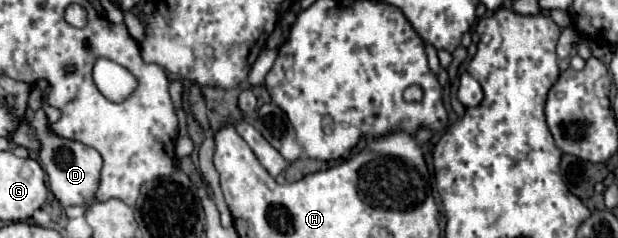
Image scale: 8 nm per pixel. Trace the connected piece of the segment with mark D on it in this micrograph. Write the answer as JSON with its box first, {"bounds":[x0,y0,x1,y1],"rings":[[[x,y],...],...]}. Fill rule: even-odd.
{"bounds":[22,112,102,206],"rings":[[[26,112],[22,116],[22,120],[26,124],[30,124],[30,128],[34,130],[34,136],[40,142],[38,162],[44,168],[44,172],[48,174],[50,190],[60,200],[60,204],[74,206],[74,204],[94,202],[94,192],[98,188],[98,178],[100,178],[100,170],[102,170],[102,156],[98,154],[98,150],[94,150],[92,146],[86,146],[82,142],[68,140],[68,138],[54,134],[50,130],[50,122],[48,122],[46,112],[32,112],[32,118],[30,118],[30,112]]]}

